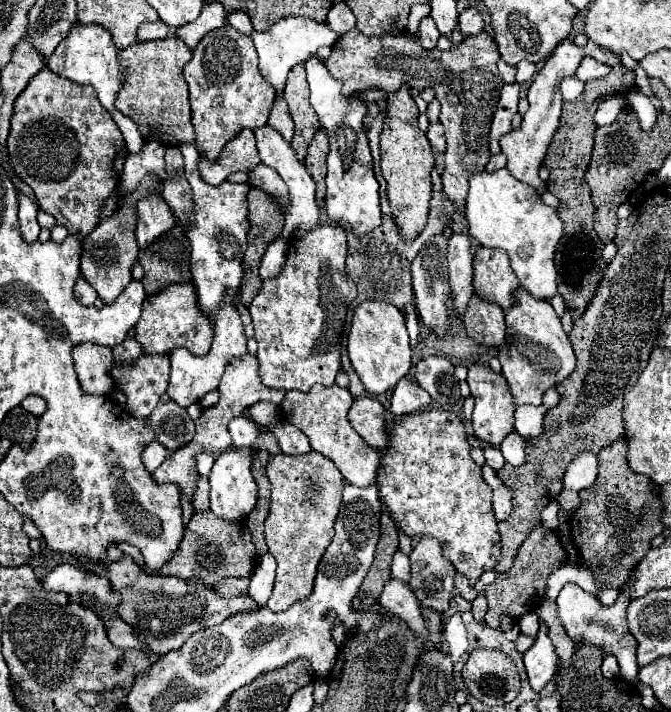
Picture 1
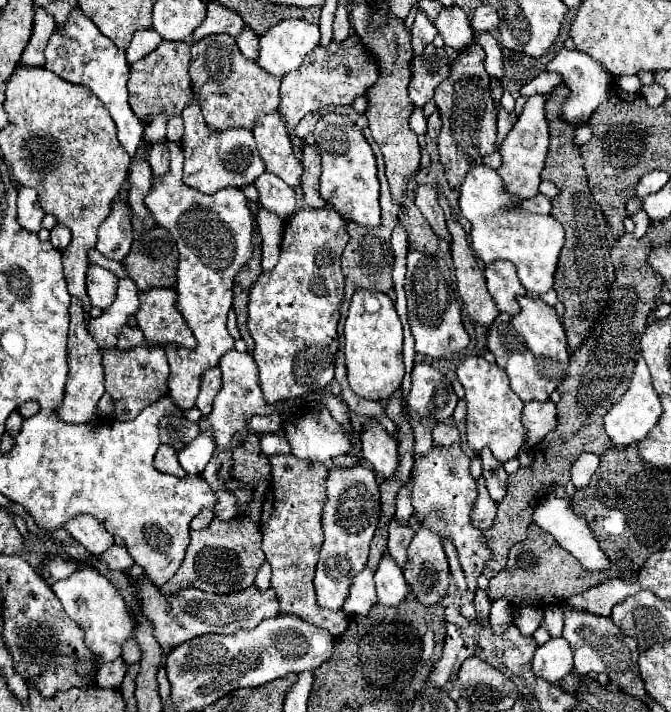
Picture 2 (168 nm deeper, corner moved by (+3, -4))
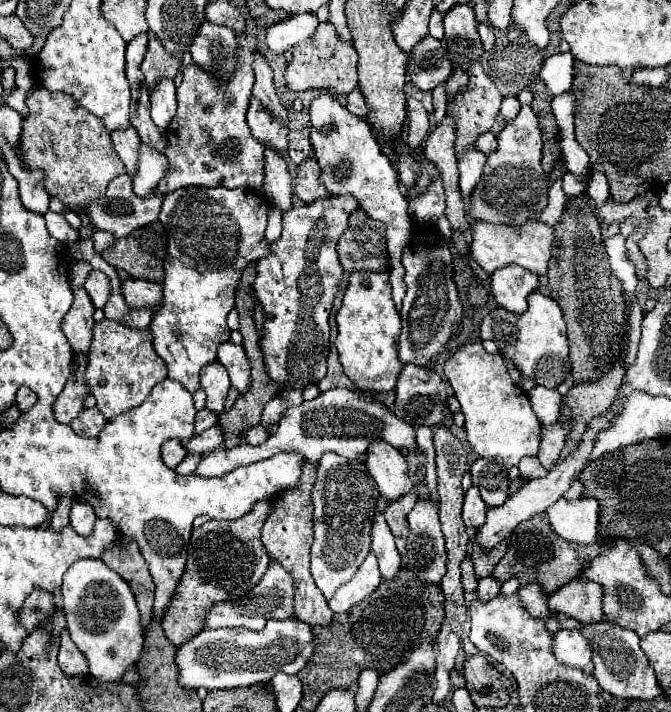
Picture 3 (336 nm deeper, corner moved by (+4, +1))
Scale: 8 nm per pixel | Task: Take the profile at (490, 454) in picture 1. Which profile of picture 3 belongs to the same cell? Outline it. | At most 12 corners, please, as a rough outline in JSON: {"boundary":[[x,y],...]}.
{"boundary":[[477,459],[471,481],[487,507],[503,505],[509,495],[505,463]]}

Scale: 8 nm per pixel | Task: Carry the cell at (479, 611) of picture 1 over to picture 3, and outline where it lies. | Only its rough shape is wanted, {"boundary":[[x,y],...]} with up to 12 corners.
{"boundary":[[495,577],[479,579],[477,597],[491,601],[501,591],[501,583]]}

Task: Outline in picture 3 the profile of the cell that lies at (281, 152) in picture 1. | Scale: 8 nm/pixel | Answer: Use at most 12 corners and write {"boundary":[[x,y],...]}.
{"boundary":[[255,97],[247,123],[263,145],[287,153],[289,129]]}

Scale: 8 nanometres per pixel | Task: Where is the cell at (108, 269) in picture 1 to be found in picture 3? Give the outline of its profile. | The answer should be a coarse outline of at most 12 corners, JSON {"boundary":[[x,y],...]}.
{"boundary":[[93,269],[83,287],[93,305],[103,309],[109,295],[107,275]]}

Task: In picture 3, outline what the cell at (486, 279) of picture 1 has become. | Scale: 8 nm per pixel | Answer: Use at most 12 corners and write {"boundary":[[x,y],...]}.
{"boundary":[[519,265],[491,275],[491,295],[523,313],[539,277]]}

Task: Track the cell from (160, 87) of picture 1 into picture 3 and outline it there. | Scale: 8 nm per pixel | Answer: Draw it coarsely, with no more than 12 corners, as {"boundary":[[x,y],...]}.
{"boundary":[[149,31],[141,71],[149,89],[173,79],[181,63]]}

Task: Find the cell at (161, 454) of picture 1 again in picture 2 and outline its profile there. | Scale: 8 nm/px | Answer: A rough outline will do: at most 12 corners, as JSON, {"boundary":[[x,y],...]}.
{"boundary":[[170,446],[158,448],[154,468],[164,474],[188,478]]}

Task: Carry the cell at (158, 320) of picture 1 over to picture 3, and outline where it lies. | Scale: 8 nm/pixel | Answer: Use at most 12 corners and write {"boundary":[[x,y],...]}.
{"boundary":[[125,277],[129,307],[159,307],[161,285]]}

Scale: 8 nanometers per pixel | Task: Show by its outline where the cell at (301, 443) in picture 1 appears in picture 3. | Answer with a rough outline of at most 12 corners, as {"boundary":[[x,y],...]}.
{"boundary":[[261,425],[243,431],[249,445],[267,441],[267,433]]}

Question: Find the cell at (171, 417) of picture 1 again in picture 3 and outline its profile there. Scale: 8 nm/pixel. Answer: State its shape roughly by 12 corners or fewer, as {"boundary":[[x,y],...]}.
{"boundary":[[209,409],[195,417],[195,435],[217,425],[217,413]]}

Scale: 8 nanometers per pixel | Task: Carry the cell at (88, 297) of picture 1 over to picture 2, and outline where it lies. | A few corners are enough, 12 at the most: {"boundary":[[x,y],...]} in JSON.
{"boundary":[[70,302],[68,382],[58,416],[92,422],[104,394],[102,350]]}

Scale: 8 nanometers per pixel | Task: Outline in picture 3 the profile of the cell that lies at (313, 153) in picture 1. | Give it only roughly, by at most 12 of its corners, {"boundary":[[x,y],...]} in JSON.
{"boundary":[[315,159],[299,165],[293,193],[303,203],[331,197]]}

